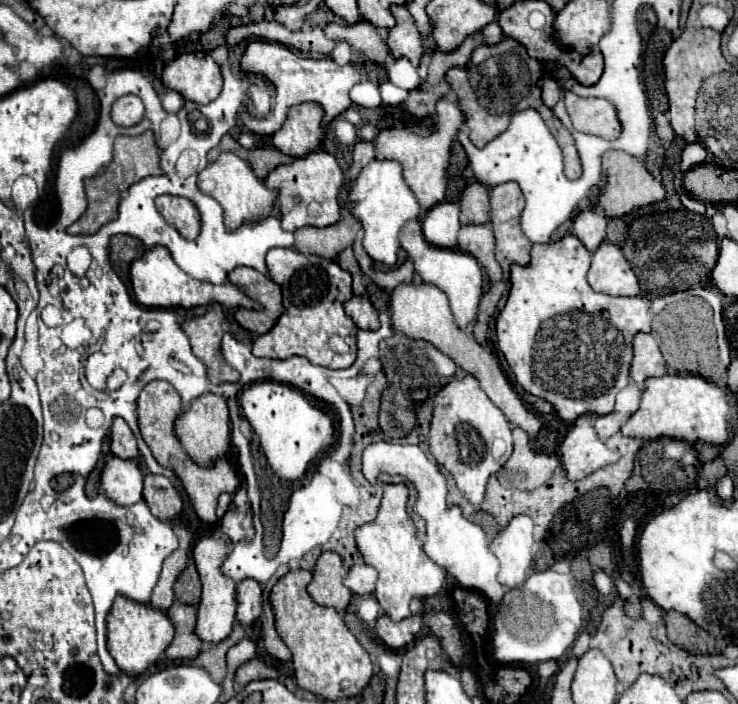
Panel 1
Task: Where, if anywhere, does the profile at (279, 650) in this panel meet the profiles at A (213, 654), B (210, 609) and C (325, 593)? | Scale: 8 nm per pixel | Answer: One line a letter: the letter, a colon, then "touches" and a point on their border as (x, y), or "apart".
A: apart
B: apart
C: apart

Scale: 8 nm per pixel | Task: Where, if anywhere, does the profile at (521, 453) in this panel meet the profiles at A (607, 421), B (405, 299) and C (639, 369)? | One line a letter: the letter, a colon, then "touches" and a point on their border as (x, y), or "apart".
A: apart
B: touches (523, 430)
C: apart

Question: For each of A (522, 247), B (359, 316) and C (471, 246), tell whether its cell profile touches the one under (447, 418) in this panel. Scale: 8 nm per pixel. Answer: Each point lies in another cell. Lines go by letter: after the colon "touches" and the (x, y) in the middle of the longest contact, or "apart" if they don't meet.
A: apart
B: apart
C: apart

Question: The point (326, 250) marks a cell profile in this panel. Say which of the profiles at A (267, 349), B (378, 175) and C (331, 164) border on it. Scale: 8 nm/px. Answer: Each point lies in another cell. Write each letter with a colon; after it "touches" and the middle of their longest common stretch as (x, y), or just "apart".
A: touches (313, 254)
B: touches (355, 217)
C: touches (321, 227)

